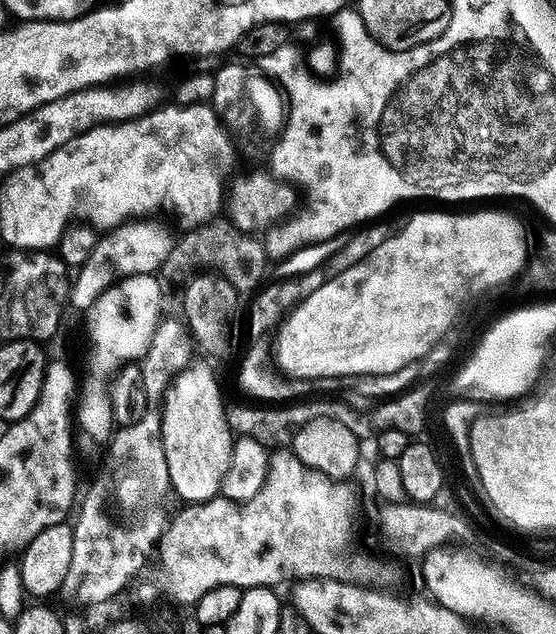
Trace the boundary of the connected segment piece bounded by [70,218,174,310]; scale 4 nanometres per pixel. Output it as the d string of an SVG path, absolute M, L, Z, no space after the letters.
M133 218L125 223L119 224L118 227L105 231L103 235L97 239L96 245L93 248L93 252L90 254L88 258L86 258L83 265L78 268L78 271L75 273L74 279L71 281L70 284L70 304L71 307L81 308L81 310L87 310L91 308L92 303L97 299L97 297L101 296L111 284L117 283L120 279L124 276L150 276L161 271L162 265L166 257L170 254L170 250L172 249L174 243L174 236L171 236L168 232L163 232L160 228L155 228L152 224L144 224L148 222L141 222L139 219Z

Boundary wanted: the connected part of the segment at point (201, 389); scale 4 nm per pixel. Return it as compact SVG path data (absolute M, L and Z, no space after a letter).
M197 362L189 363L188 367L184 368L168 383L168 388L164 392L164 398L159 405L160 420L161 420L161 444L164 447L166 468L169 474L169 485L171 491L176 491L178 495L184 499L184 502L188 504L202 504L207 500L213 500L215 496L220 495L220 487L222 482L226 478L226 470L230 468L230 450L232 449L232 442L234 439L234 433L230 426L227 424L226 401L224 402L224 396L220 393L220 386L216 383L216 376L212 373L212 368L208 364L196 364Z

